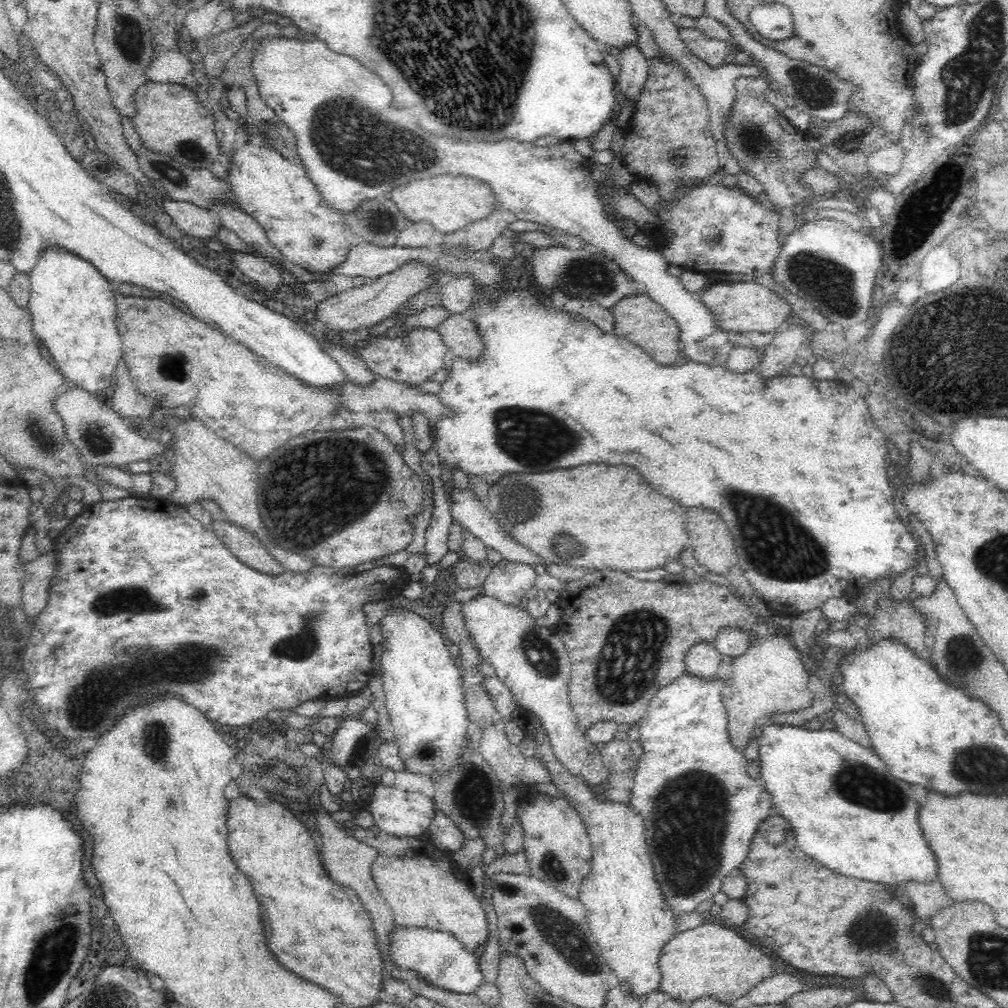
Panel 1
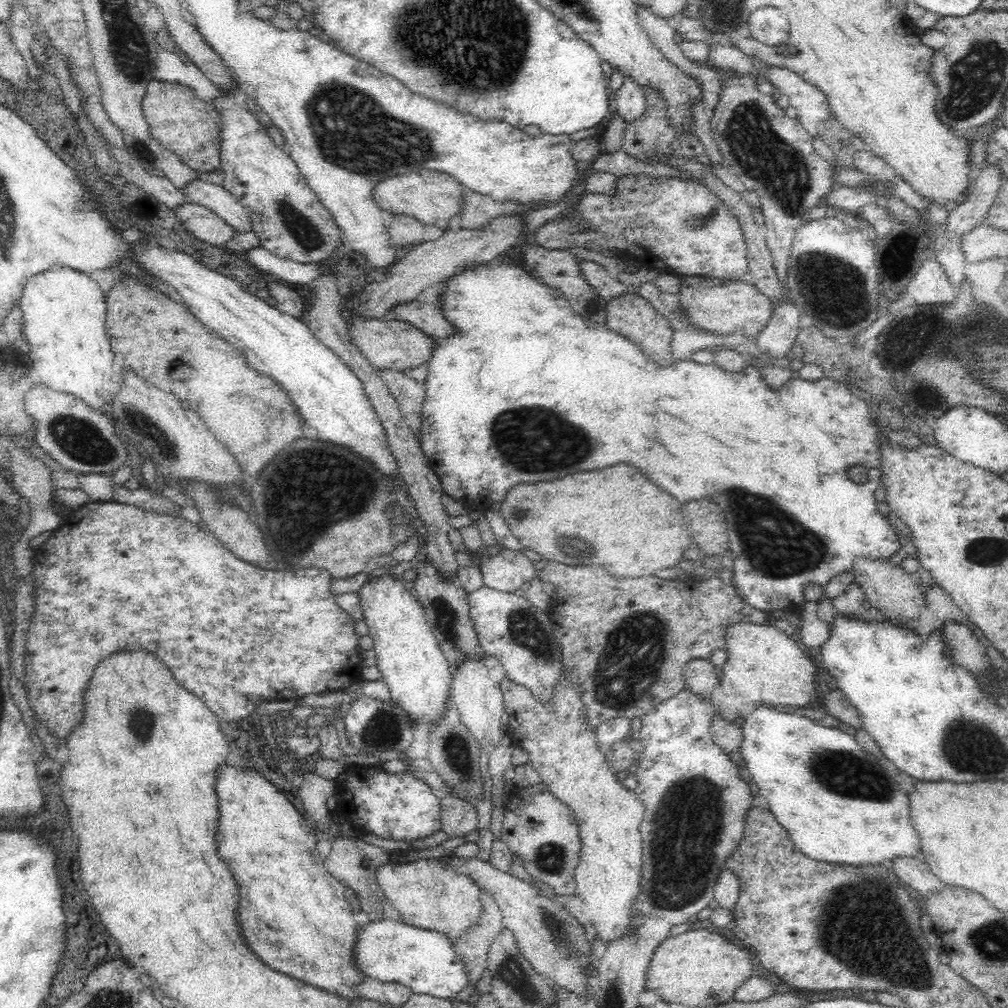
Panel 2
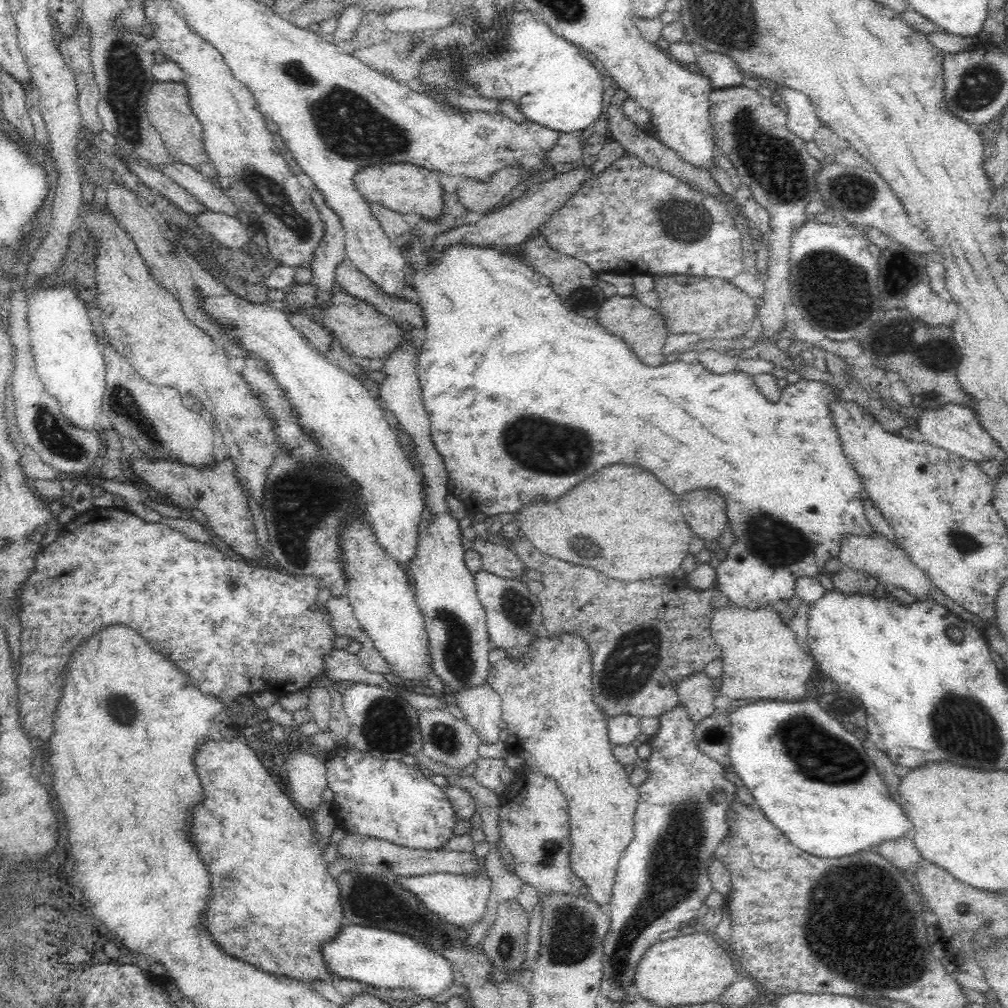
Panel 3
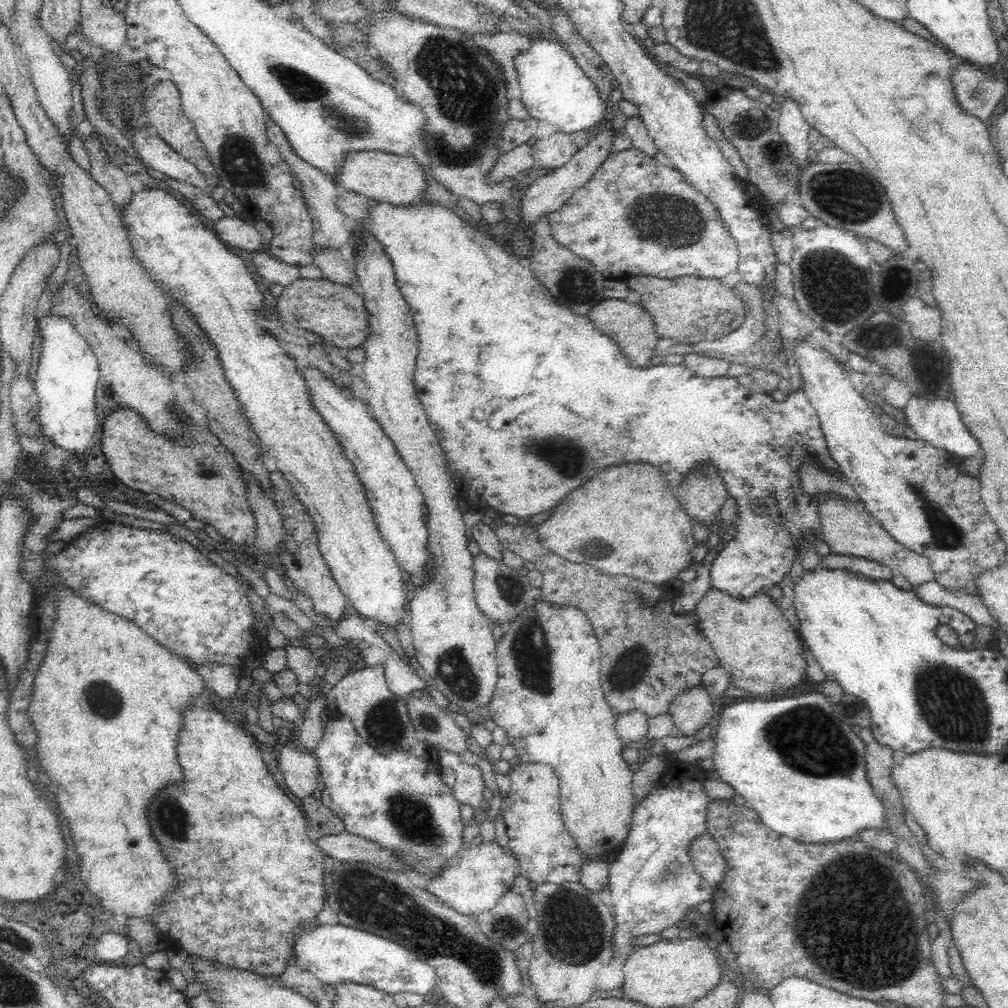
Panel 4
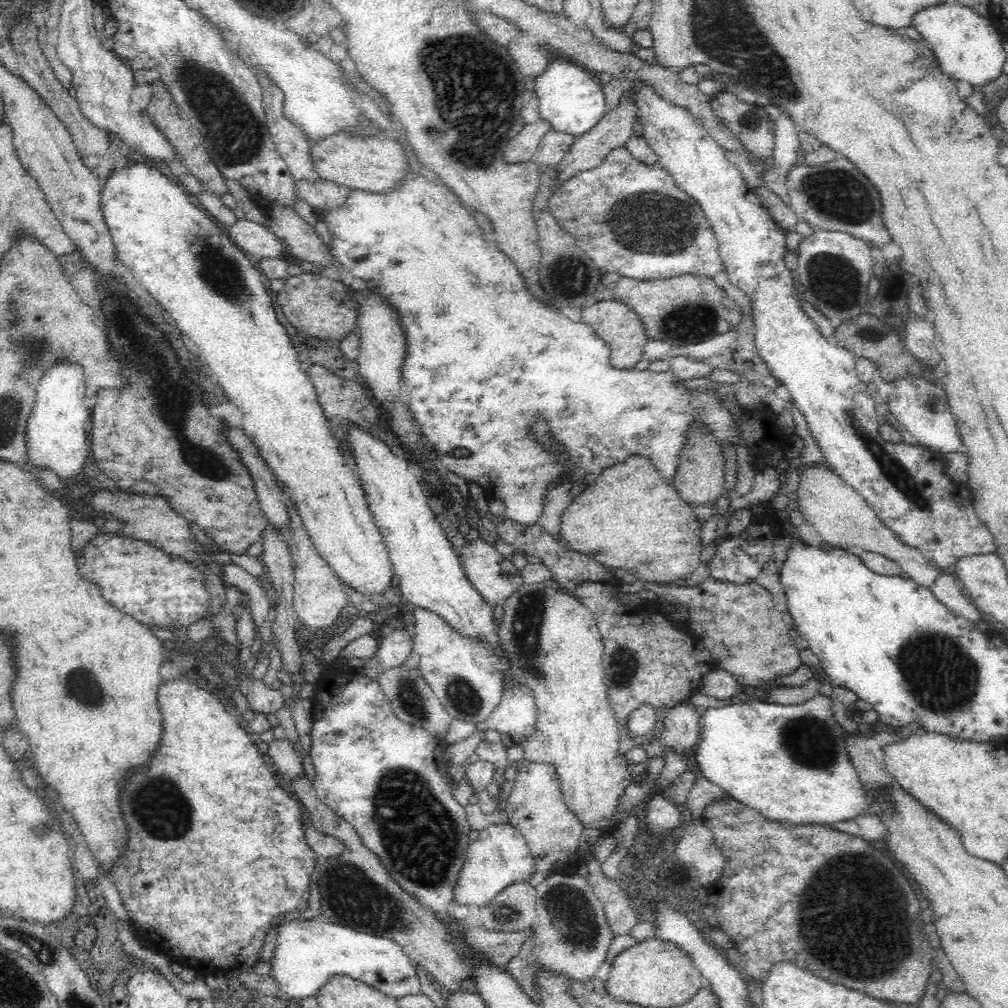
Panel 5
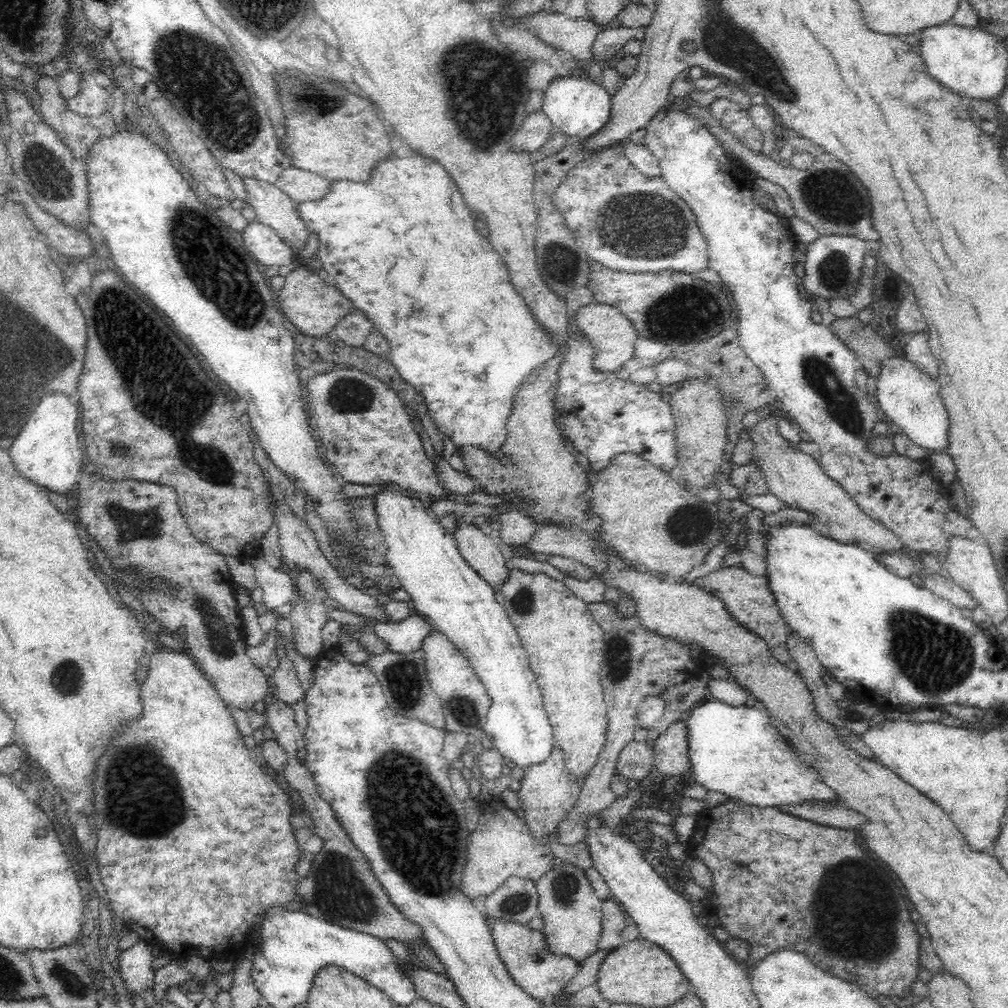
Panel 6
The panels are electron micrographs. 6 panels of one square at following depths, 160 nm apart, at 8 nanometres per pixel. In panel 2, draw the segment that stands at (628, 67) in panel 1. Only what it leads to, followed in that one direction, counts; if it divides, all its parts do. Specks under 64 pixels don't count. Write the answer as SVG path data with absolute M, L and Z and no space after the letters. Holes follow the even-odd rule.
M626 76L620 89L612 95L615 114L624 119L627 124L636 120L645 110L645 94L643 88Z

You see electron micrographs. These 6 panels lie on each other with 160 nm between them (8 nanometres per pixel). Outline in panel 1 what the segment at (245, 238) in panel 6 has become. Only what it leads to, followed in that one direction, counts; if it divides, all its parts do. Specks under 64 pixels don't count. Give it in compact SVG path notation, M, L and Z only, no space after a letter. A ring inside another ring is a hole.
M165 196L160 197L159 202L163 211L184 233L204 241L215 239L213 235L221 226L221 218L214 216L212 211Z

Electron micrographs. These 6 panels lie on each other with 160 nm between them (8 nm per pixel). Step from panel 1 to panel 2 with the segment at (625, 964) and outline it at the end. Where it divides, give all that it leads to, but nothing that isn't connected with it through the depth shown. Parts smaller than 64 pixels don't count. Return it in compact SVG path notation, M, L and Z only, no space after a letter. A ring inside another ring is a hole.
M562 674L561 679L557 682L557 687L555 688L555 693L553 697L549 700L549 703L540 703L540 701L532 697L532 693L528 689L521 687L520 685L514 684L506 676L500 683L499 687L503 692L504 706L507 708L507 712L511 719L512 731L516 731L520 734L519 740L516 743L516 747L519 749L526 750L529 754L529 763L533 766L533 769L541 776L541 781L547 786L547 789L563 803L569 806L569 809L574 813L575 819L577 820L579 826L579 833L581 836L581 857L580 862L575 870L575 885L576 895L578 900L583 904L581 917L588 924L589 932L593 941L600 941L602 943L611 943L620 937L625 937L630 933L635 931L635 926L633 926L633 916L635 915L635 910L633 909L633 902L637 899L638 895L641 895L641 870L642 870L642 847L643 838L639 829L641 825L643 814L645 811L640 797L634 793L634 791L626 789L622 782L618 781L615 777L615 773L612 772L606 761L604 760L603 748L599 746L596 742L596 735L594 734L595 729L590 729L588 723L586 723L586 715L582 713L582 701L580 701L580 693L576 691L576 687L568 685L568 681L564 679L564 674Z

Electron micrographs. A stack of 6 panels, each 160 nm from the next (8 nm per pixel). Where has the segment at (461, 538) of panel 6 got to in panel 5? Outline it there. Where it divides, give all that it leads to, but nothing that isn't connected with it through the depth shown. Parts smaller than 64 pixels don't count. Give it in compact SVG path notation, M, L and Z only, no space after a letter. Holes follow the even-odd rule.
M482 535L476 541L465 542L462 552L462 569L470 585L478 591L478 595L488 603L492 608L505 602L518 592L518 589L524 584L522 574L517 571L515 565L506 560L504 556L498 554L494 549L492 542L487 541Z

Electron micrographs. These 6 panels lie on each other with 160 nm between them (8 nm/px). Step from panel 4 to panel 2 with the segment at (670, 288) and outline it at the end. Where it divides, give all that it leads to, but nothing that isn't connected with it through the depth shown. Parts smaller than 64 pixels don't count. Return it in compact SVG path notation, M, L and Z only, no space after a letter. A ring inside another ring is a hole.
M683 275L680 303L683 312L689 316L690 325L716 332L723 337L728 334L739 333L747 335L751 340L760 332L773 315L774 300L762 294L754 284L744 280L727 281L726 279L695 277Z

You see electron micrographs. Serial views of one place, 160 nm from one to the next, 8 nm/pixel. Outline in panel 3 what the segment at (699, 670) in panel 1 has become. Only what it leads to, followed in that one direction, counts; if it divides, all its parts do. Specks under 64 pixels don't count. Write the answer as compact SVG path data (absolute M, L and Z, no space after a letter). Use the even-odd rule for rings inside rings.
M705 671L684 676L675 689L680 695L680 703L687 708L694 722L698 723L714 712L714 698L719 691Z

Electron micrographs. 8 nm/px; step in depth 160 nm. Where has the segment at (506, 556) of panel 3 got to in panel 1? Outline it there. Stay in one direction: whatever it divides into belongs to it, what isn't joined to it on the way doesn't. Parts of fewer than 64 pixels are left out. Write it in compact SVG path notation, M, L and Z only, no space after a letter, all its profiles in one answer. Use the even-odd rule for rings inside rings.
M502 560L493 566L484 581L481 594L495 598L506 606L525 606L526 593L534 586L537 576L528 564L514 564Z

